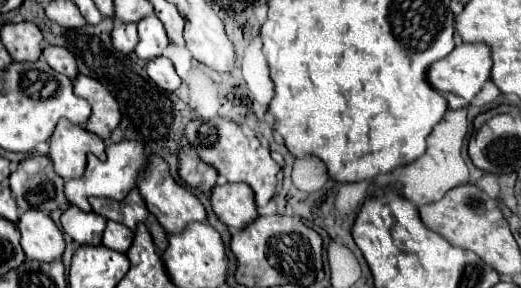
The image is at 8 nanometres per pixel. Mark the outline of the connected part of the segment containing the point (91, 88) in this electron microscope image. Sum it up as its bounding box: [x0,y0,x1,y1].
[73,74,121,140]

